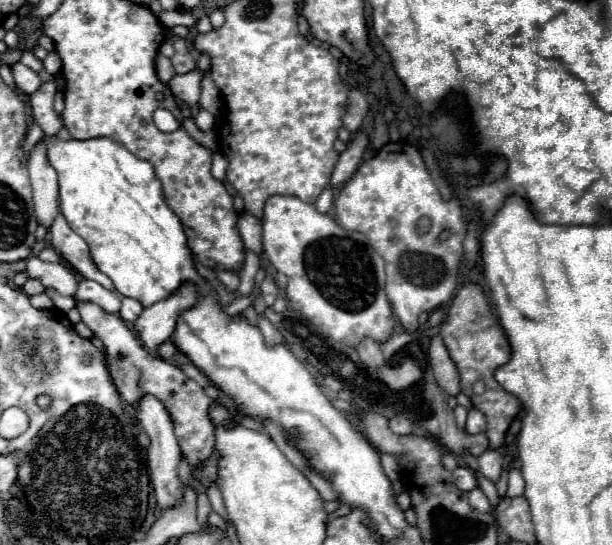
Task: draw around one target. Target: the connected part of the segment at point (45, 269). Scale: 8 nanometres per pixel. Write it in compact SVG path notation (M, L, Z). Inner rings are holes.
M30 256L26 260L24 270L30 278L40 280L44 288L52 288L62 296L74 296L76 294L76 286L78 286L76 276L64 264L50 264L50 262L42 262L36 256Z

